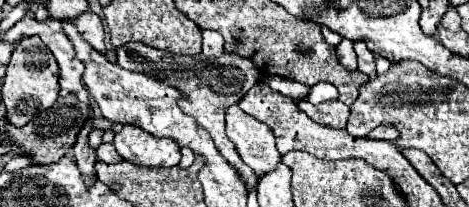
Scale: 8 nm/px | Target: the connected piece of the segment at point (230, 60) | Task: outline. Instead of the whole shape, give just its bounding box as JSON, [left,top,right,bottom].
[116,43,261,191]

